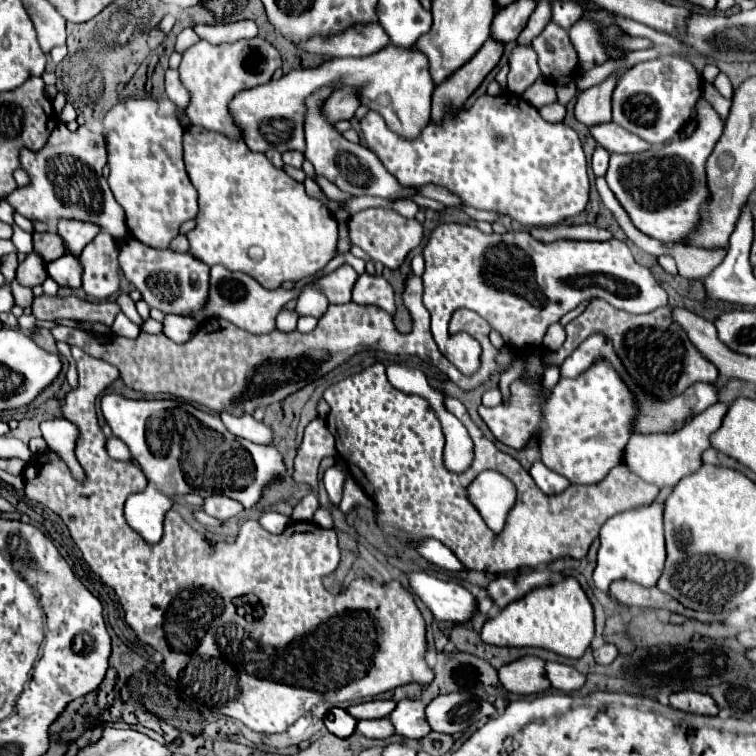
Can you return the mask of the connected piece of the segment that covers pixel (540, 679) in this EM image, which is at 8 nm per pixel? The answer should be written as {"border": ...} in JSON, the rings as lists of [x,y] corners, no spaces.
{"border":[[[532,655],[520,657],[518,661],[504,665],[502,669],[498,669],[498,677],[506,691],[520,695],[542,693],[550,687],[544,671],[544,661]]]}

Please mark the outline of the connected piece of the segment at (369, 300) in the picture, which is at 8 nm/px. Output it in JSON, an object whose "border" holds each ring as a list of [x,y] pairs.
{"border":[[[360,275],[352,287],[352,301],[362,305],[378,305],[394,315],[394,291],[390,283],[380,275]]]}

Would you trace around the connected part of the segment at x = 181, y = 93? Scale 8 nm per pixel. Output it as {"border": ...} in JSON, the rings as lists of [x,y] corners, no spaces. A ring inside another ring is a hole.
{"border":[[[168,69],[166,71],[166,93],[168,93],[168,97],[170,97],[170,101],[174,103],[174,105],[178,105],[178,107],[188,107],[188,103],[190,103],[190,93],[188,93],[188,89],[182,85],[182,81],[180,81],[180,75],[178,75],[178,71],[176,69]]]}

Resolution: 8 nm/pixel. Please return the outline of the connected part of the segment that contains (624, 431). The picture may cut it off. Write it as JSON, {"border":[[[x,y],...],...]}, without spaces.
{"border":[[[598,359],[590,369],[586,369],[576,379],[562,377],[546,395],[546,389],[542,383],[522,383],[514,381],[510,385],[510,401],[500,403],[498,407],[478,407],[480,417],[488,425],[488,429],[494,433],[494,437],[514,449],[524,449],[530,437],[540,439],[540,457],[542,463],[552,469],[554,473],[560,473],[570,479],[571,484],[594,485],[600,483],[608,474],[608,471],[620,464],[623,460],[624,450],[630,435],[632,435],[632,423],[638,417],[636,413],[636,397],[628,389],[628,385],[622,381],[622,377],[614,371],[614,367],[606,359]]]}

